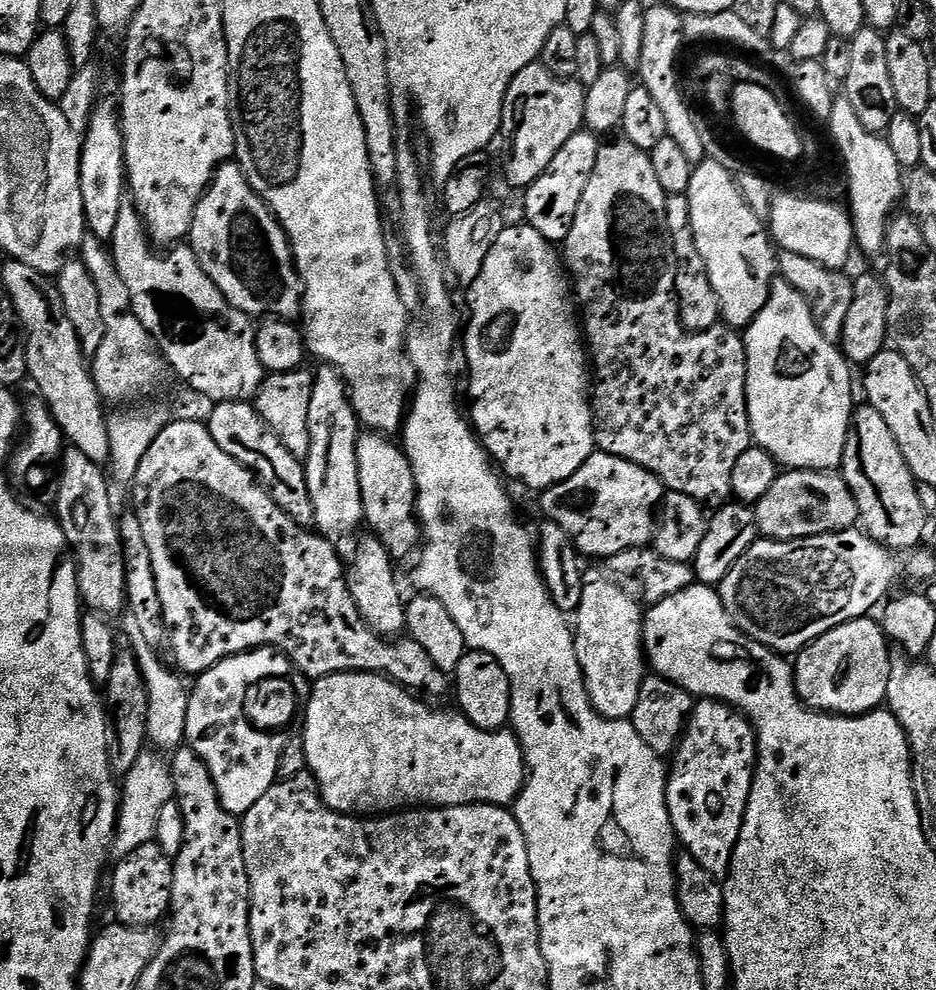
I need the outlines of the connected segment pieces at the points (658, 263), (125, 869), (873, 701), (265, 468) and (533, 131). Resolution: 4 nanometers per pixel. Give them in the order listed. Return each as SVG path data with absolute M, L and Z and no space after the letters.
M620 134L609 144L601 143L597 150L597 162L590 174L590 180L583 190L578 202L577 213L574 214L573 226L569 236L562 243L562 260L582 313L582 332L586 337L586 348L590 353L590 364L594 369L595 384L592 388L592 425L596 428L596 447L601 452L617 456L623 460L642 466L660 479L668 492L681 492L690 498L699 500L705 505L719 505L732 496L732 475L734 466L746 450L753 447L752 427L748 421L748 399L746 398L746 378L748 366L744 359L744 341L737 329L717 326L709 332L689 332L680 321L680 311L676 305L676 278L674 264L670 259L670 237L668 235L668 219L666 206L668 197L654 174L654 166L650 166L648 153L642 151L627 136Z
M155 842L138 846L138 850L119 860L112 872L112 908L119 923L132 928L148 928L169 915L173 863L173 857L166 855Z
M872 618L834 626L795 657L794 679L800 703L825 714L862 716L877 711L887 701L894 661L888 657L890 641Z
M222 400L211 405L212 413L206 416L206 423L214 442L230 454L243 466L252 471L252 475L268 489L268 493L278 502L278 506L299 524L305 526L313 523L311 496L308 493L307 478L304 470L305 461L294 458L282 442L278 442L278 434L266 426L266 422L258 414L255 403L247 400Z
M540 62L526 66L510 82L504 95L498 140L504 180L510 187L529 188L550 165L558 150L584 128L586 88L579 82L576 78L556 77Z

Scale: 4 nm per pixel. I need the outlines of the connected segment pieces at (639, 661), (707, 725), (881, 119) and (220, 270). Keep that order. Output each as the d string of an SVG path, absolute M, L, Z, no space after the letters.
M596 570L583 573L581 600L574 611L572 628L575 653L578 654L579 669L582 670L583 684L586 686L592 708L607 720L624 720L632 716L634 707L638 704L641 682L646 675L646 656L643 651L644 610L641 603L627 589L620 587L617 581L607 575L604 576Z
M711 698L697 699L672 758L668 772L668 809L677 841L709 874L727 877L732 867L732 852L744 825L752 780L756 777L756 729L752 721L732 705Z
M866 26L858 30L848 40L850 52L850 68L842 87L843 95L854 106L854 114L858 114L858 122L866 126L868 132L887 133L891 118L898 111L894 98L894 86L890 82L890 66L886 62L886 36L879 28Z
M235 162L221 164L212 176L212 182L204 189L200 201L192 214L192 228L190 231L190 247L196 256L200 259L201 266L204 267L204 272L214 282L214 286L225 296L228 301L240 312L245 312L250 318L279 318L281 320L291 321L293 318L299 317L302 312L302 289L300 287L300 278L296 275L296 266L292 263L291 245L288 242L288 237L285 235L283 228L280 227L276 217L269 211L268 205L260 199L249 185L248 180L244 176L244 171L240 169L240 165Z

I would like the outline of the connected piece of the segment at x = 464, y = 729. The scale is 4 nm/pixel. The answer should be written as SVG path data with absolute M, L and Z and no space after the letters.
M340 672L336 676L324 676L311 685L308 698L308 709L304 711L302 725L302 739L306 758L308 759L307 771L316 778L316 786L320 789L320 796L329 808L335 812L343 812L349 816L372 818L377 814L392 814L397 810L419 810L421 808L453 808L463 804L499 804L508 806L515 801L524 789L526 769L524 766L524 751L515 732L511 730L497 730L483 732L465 718L463 712L453 710L447 712L444 706L433 706L421 697L413 694L401 684L396 684L386 676L375 676L372 672Z

